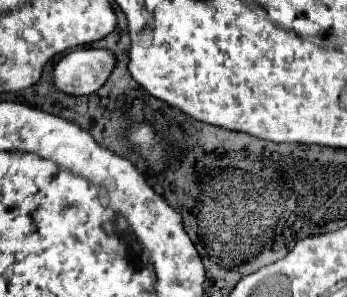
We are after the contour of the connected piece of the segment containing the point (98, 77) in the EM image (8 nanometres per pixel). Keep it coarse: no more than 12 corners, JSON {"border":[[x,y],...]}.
{"border":[[83,48],[53,66],[65,94],[93,94],[109,78],[109,50]]}

